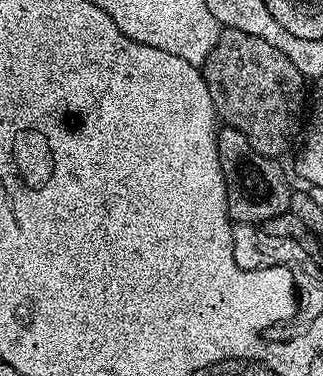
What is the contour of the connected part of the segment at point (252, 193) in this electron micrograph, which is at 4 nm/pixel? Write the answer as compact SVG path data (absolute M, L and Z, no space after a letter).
M226 125L218 128L215 140L227 190L227 211L236 224L262 225L269 221L269 217L277 217L290 208L293 184L287 180L278 158L257 153L257 149L249 145L249 137L245 137L245 133Z

